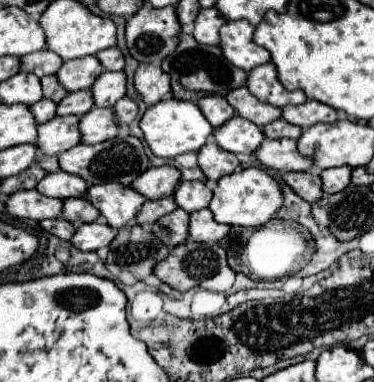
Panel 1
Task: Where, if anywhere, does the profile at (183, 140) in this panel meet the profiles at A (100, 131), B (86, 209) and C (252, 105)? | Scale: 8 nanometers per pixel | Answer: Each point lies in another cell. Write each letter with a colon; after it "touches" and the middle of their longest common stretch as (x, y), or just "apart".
A: apart
B: apart
C: apart

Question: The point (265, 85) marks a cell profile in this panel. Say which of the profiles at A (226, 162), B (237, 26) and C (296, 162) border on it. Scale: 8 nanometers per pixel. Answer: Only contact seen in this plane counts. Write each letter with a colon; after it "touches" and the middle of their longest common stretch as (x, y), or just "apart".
A: apart
B: touches (259, 66)
C: apart

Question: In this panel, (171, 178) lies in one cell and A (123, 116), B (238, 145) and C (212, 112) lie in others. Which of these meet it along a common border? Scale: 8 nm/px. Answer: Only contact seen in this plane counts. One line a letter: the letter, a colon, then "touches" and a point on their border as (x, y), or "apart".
A: apart
B: apart
C: apart

